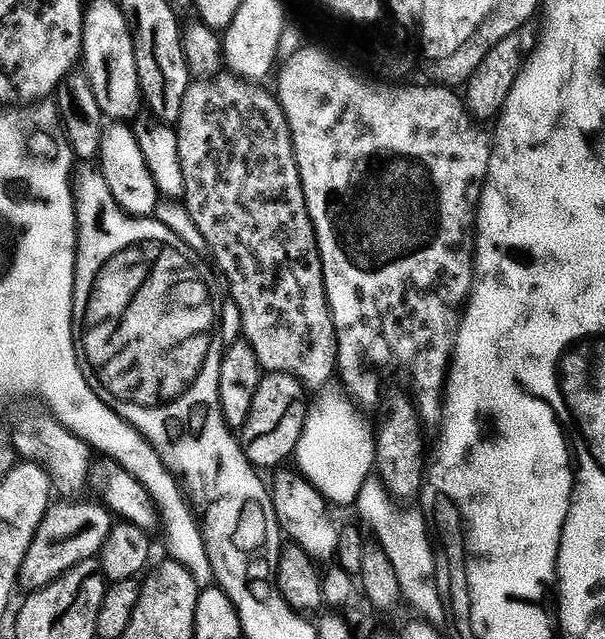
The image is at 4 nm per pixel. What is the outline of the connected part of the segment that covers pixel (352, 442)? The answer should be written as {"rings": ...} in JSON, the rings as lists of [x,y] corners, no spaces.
{"rings":[[[335,407],[313,409],[306,418],[293,459],[294,462],[297,461],[297,465],[302,471],[300,474],[332,506],[345,507],[349,505],[351,507],[356,504],[357,497],[366,479],[372,476],[374,472],[376,466],[376,440],[373,438],[372,433],[370,435],[364,423],[357,421],[354,413],[347,409],[337,409]]]}

